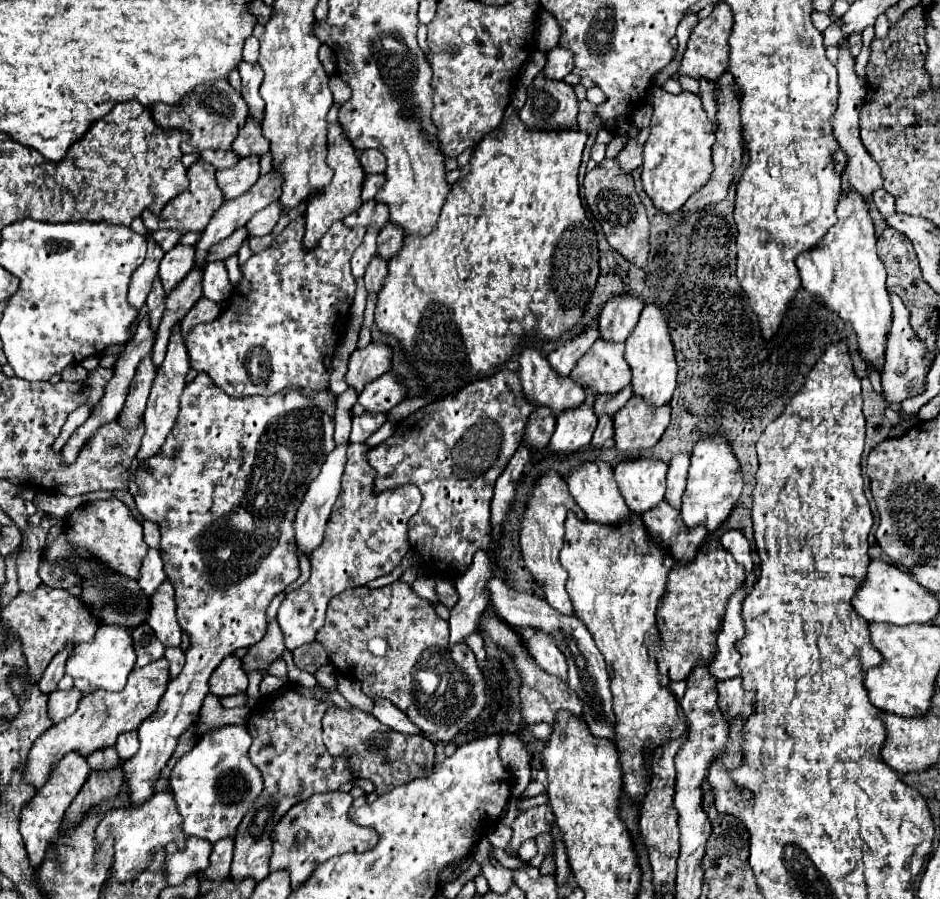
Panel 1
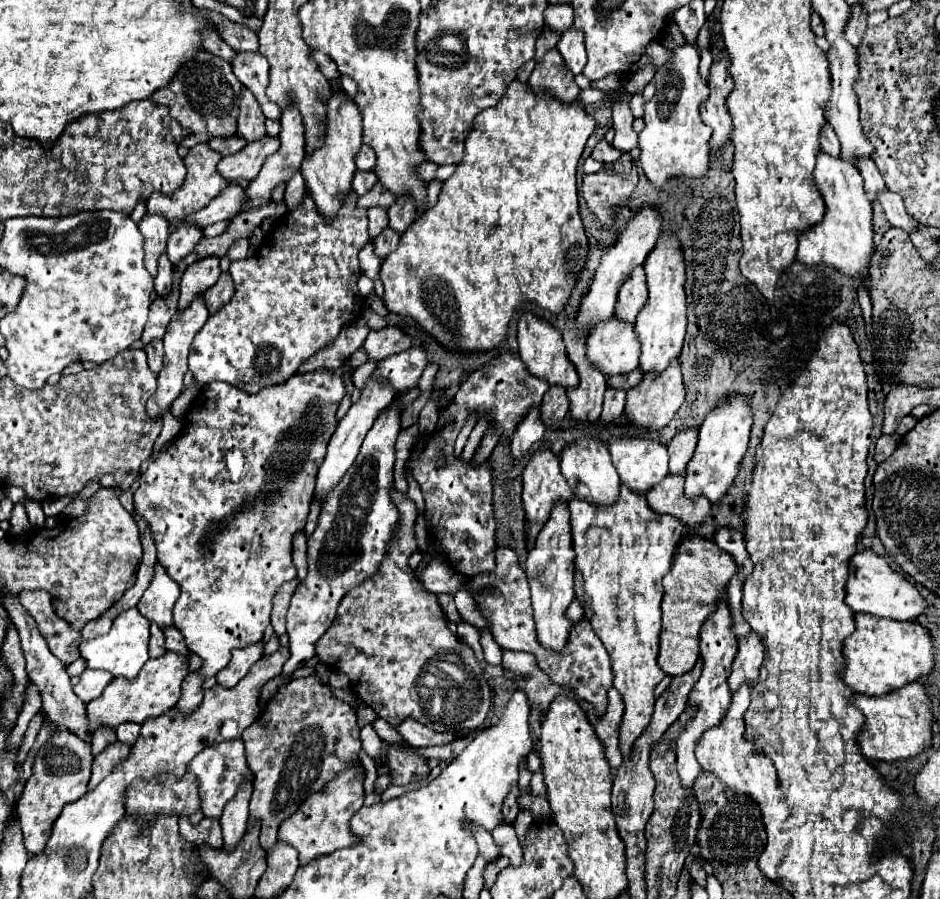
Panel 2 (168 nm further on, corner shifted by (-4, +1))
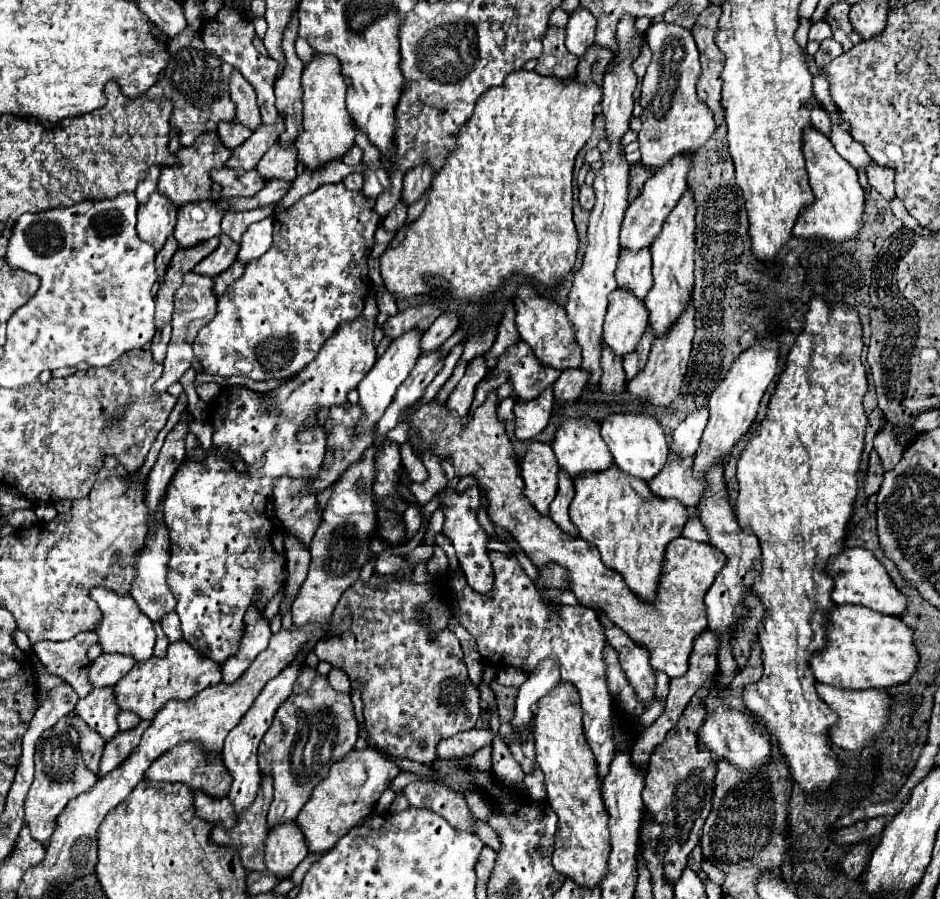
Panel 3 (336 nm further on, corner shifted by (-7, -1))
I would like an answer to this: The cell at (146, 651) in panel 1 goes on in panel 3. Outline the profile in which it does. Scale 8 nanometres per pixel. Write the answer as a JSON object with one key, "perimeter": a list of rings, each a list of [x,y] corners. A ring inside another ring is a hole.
{"perimeter":[[[155,622],[155,632],[157,632],[157,642],[155,642],[155,656],[161,658],[167,654],[167,646],[169,646],[169,638],[165,638],[165,632],[161,630],[161,624]]]}

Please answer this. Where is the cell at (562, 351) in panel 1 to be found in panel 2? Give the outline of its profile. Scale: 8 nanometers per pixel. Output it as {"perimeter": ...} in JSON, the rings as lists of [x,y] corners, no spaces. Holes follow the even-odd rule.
{"perimeter":[[[646,206],[642,208],[634,220],[618,234],[614,246],[602,256],[602,262],[596,270],[596,278],[590,286],[590,292],[584,296],[582,300],[582,306],[580,306],[580,312],[576,316],[576,332],[578,334],[588,334],[592,332],[592,328],[598,324],[598,322],[606,322],[608,318],[614,316],[614,304],[616,304],[616,296],[618,296],[618,290],[620,286],[624,284],[624,280],[630,276],[630,272],[636,268],[636,266],[642,266],[648,252],[654,248],[654,242],[658,238],[658,230],[660,230],[660,216],[658,216],[658,210],[656,206]]]}

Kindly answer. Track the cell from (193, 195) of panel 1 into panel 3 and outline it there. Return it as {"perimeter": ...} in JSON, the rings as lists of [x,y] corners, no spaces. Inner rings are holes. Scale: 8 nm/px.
{"perimeter":[[[205,132],[205,134],[197,136],[193,146],[179,148],[175,156],[179,158],[179,164],[161,168],[157,190],[163,196],[167,196],[175,206],[183,206],[183,204],[189,204],[189,202],[201,202],[201,200],[209,200],[211,198],[209,172],[213,168],[223,168],[225,162],[229,160],[231,152],[225,146],[221,146],[221,140],[217,138],[217,132]]]}

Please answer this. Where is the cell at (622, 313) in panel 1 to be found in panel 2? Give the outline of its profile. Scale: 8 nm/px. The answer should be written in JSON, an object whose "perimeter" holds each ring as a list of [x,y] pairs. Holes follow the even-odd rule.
{"perimeter":[[[638,266],[632,270],[630,278],[622,284],[618,292],[618,302],[616,302],[616,320],[624,320],[626,324],[634,324],[638,312],[644,308],[648,300],[646,294],[646,276],[644,276],[644,266]]]}

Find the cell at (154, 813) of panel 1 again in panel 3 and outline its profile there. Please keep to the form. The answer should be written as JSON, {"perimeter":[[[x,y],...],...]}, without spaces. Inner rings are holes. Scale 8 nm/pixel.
{"perimeter":[[[187,742],[185,746],[175,746],[173,750],[169,750],[169,754],[159,756],[153,766],[147,770],[145,774],[147,780],[155,782],[183,782],[187,784],[191,790],[205,790],[209,796],[213,798],[221,798],[229,792],[229,770],[225,770],[225,764],[221,762],[221,758],[205,758],[205,754],[201,754],[201,750],[197,750],[197,742]]]}

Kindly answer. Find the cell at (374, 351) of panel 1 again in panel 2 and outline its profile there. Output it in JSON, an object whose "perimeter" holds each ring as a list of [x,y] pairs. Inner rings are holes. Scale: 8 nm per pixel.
{"perimeter":[[[386,326],[378,332],[370,332],[362,348],[366,350],[370,360],[382,362],[384,358],[398,354],[398,352],[404,352],[410,346],[412,346],[412,340],[408,334],[404,334],[400,328]]]}

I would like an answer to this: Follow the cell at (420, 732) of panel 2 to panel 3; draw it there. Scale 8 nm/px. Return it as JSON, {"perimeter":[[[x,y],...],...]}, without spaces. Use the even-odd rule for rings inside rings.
{"perimeter":[[[473,728],[469,732],[461,732],[453,738],[447,738],[439,742],[437,746],[437,758],[465,758],[475,754],[479,748],[487,746],[493,740],[491,730]]]}

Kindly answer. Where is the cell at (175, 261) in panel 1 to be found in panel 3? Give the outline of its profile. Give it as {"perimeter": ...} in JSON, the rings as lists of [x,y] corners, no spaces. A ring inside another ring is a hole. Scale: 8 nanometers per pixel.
{"perimeter":[[[209,198],[207,202],[189,202],[189,206],[181,206],[179,216],[177,216],[177,226],[175,226],[175,238],[181,248],[195,246],[199,242],[205,242],[213,236],[221,234],[221,210],[217,210],[215,200]],[[193,208],[203,210],[201,220],[193,216]]]}

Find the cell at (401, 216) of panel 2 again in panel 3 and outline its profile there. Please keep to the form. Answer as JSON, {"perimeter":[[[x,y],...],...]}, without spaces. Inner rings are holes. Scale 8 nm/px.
{"perimeter":[[[431,166],[411,168],[403,178],[403,200],[407,204],[417,202],[425,194],[425,190],[429,188],[429,184],[433,180],[433,174],[435,174],[435,170]]]}

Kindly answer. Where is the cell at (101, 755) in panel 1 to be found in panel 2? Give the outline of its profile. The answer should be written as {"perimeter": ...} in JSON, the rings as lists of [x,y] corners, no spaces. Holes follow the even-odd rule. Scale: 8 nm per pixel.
{"perimeter":[[[100,728],[98,732],[92,734],[92,754],[98,756],[104,748],[116,742],[116,732],[114,728]]]}

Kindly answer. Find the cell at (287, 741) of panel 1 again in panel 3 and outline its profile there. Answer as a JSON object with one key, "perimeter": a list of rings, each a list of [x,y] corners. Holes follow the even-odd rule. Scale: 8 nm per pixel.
{"perimeter":[[[301,666],[291,696],[279,706],[271,728],[259,744],[261,774],[273,774],[275,796],[267,814],[271,828],[297,818],[311,790],[329,774],[331,762],[349,754],[357,736],[359,728],[349,694],[333,690],[327,676],[321,676],[315,668]]]}

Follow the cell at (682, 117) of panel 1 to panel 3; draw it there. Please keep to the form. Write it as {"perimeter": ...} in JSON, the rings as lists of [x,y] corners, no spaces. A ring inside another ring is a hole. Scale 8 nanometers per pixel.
{"perimeter":[[[655,22],[647,30],[647,44],[653,52],[651,64],[647,66],[645,78],[641,82],[641,130],[637,134],[641,162],[649,168],[661,168],[675,154],[693,152],[701,148],[717,128],[711,110],[697,98],[695,84],[701,74],[699,52],[693,42],[693,36],[687,28]]]}

